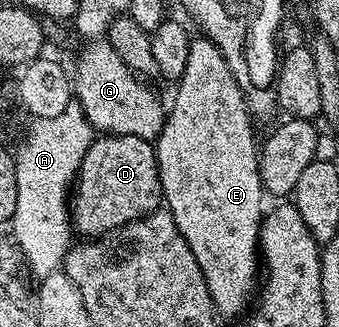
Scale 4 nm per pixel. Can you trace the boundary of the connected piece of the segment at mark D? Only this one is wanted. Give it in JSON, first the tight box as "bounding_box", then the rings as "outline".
{"bounding_box":[72,134,163,238],"outline":[[[102,134],[91,140],[78,171],[78,179],[72,188],[72,228],[77,235],[79,232],[79,237],[97,238],[123,228],[128,222],[144,218],[150,212],[159,211],[163,200],[155,145],[135,136]]]}

